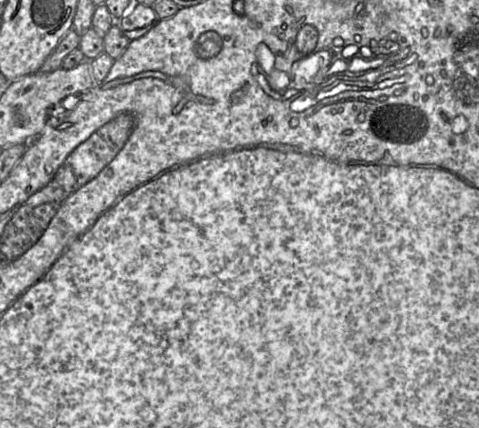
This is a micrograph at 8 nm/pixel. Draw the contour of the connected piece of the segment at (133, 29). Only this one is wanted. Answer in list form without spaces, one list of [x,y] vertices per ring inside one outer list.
[[[133,4],[121,19],[114,19],[114,25],[119,25],[125,36],[131,41],[146,34],[159,20],[152,6]]]

